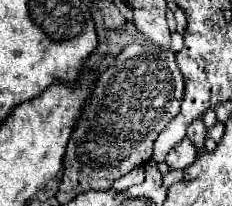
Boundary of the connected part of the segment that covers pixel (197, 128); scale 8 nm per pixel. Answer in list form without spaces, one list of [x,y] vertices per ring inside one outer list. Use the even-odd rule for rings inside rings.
[[[198,117],[196,121],[192,121],[192,125],[188,127],[188,139],[190,141],[194,141],[198,148],[204,149],[204,137],[206,137],[206,125],[204,125],[204,121]]]

